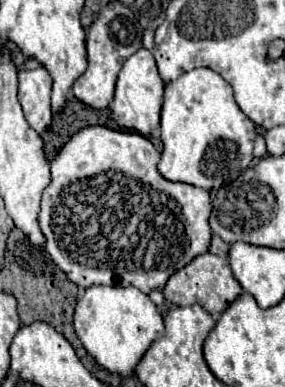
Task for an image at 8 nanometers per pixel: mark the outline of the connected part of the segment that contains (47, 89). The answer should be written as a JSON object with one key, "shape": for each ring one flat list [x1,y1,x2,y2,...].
{"shape":[[39,66,19,72,19,102,25,118,35,132,43,132,51,124,51,74]]}

